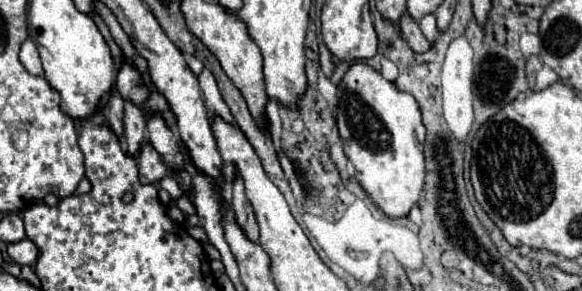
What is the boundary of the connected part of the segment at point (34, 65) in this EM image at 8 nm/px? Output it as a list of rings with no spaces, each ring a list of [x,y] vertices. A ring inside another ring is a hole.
[[[25,40],[23,42],[21,52],[19,52],[19,60],[27,68],[27,72],[31,72],[35,76],[43,76],[41,60],[39,60],[39,54],[37,54],[37,48],[35,48],[35,42],[33,40]]]

